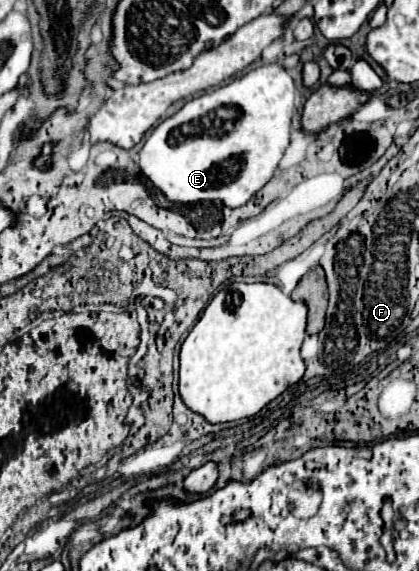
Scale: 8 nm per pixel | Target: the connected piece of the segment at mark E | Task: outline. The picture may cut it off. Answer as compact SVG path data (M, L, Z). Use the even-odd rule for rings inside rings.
M266 64L250 70L242 78L192 98L174 116L166 118L150 132L140 154L140 168L152 184L172 202L222 200L230 208L246 204L276 172L280 158L290 144L296 86L280 64Z

